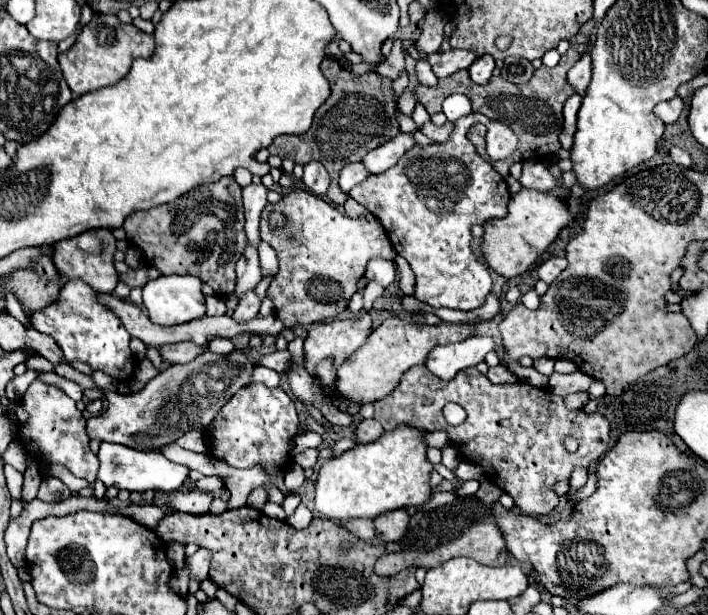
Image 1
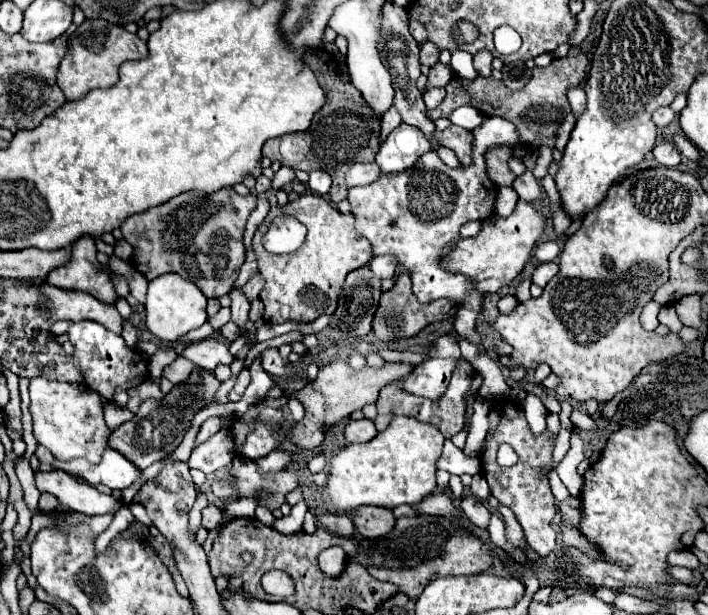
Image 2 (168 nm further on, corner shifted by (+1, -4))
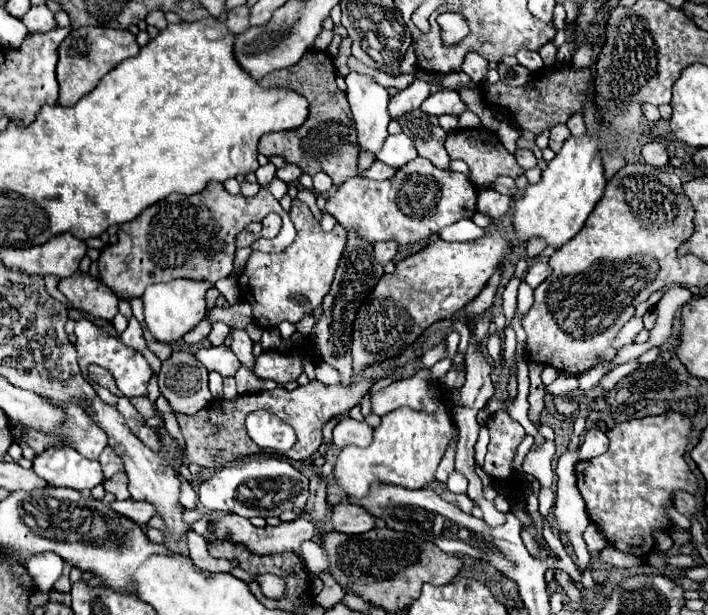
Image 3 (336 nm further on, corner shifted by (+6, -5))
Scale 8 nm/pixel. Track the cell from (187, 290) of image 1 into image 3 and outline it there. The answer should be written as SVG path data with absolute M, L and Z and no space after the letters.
M173 280L173 282L165 282L165 284L147 286L147 290L143 294L143 304L145 304L145 324L151 332L151 336L157 342L165 342L165 344L181 340L207 314L205 292L209 288L211 288L209 284L201 284L201 282L193 282L193 280Z

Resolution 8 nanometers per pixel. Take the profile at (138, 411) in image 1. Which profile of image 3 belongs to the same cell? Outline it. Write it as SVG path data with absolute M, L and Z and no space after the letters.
M105 446L105 450L103 450L103 452L101 452L101 456L99 456L99 462L101 462L101 466L103 466L105 478L111 478L113 474L117 474L117 472L123 472L123 470L125 470L121 456L119 456L111 446Z

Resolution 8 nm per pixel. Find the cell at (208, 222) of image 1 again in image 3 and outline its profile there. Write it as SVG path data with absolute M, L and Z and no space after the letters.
M209 182L207 188L195 196L183 196L183 194L171 194L165 200L149 206L143 210L135 220L125 222L119 226L117 238L119 242L115 246L107 246L101 252L99 258L99 274L101 282L109 286L119 298L123 296L141 296L143 290L153 282L169 282L175 278L189 278L189 280L201 280L215 284L221 278L227 278L233 272L233 256L235 256L235 236L245 228L249 222L261 222L269 212L277 212L282 218L281 232L271 238L263 240L259 238L255 242L255 250L259 252L283 252L291 246L296 237L296 230L288 212L281 207L281 204L271 196L271 192L259 190L257 196L245 198L245 196L231 196L221 182Z

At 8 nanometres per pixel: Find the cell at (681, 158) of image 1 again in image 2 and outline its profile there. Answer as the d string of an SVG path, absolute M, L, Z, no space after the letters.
M668 141L656 145L652 149L652 153L654 153L654 159L660 165L664 165L664 167L678 167L680 165L680 153L678 153L678 149L672 143L668 143Z

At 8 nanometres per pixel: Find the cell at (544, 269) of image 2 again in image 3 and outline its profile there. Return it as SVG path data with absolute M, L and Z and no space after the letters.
M533 262L527 270L527 276L525 276L525 282L531 286L531 288L537 288L547 276L551 274L551 266L547 262Z

